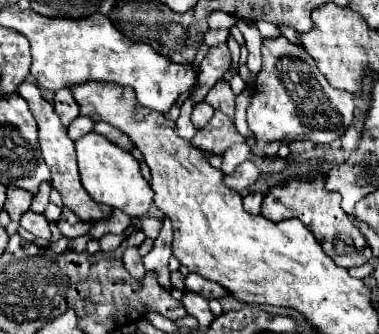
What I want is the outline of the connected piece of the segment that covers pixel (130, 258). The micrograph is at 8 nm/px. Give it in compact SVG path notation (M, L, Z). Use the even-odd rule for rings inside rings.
M127 247L125 255L123 255L123 263L125 263L125 269L131 273L133 279L141 279L145 275L145 267L141 263L137 247Z

